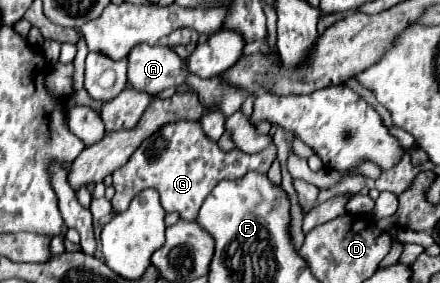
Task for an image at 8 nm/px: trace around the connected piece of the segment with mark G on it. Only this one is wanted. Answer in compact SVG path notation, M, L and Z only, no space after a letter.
M173 122L169 126L163 126L157 134L149 136L139 146L139 150L129 158L129 162L111 174L113 188L115 188L111 206L113 206L113 212L119 214L129 208L129 202L141 190L155 188L161 194L165 212L177 212L181 220L195 222L205 196L221 180L239 180L251 170L267 174L275 158L277 158L275 144L269 144L263 152L257 152L251 156L243 154L237 148L233 148L231 152L223 152L217 146L217 142L205 136L199 122Z

